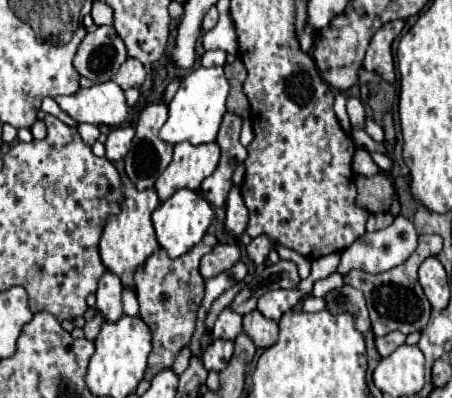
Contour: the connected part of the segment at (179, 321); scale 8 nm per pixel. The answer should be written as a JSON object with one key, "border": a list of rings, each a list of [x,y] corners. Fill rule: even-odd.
{"border":[[[205,235],[201,245],[195,245],[185,257],[171,259],[165,249],[157,249],[141,269],[135,273],[135,293],[141,309],[141,319],[147,323],[153,335],[153,353],[149,355],[149,367],[145,379],[151,381],[163,369],[169,369],[177,353],[191,343],[195,331],[197,307],[203,301],[203,277],[199,275],[199,261],[215,247],[215,235]]]}

